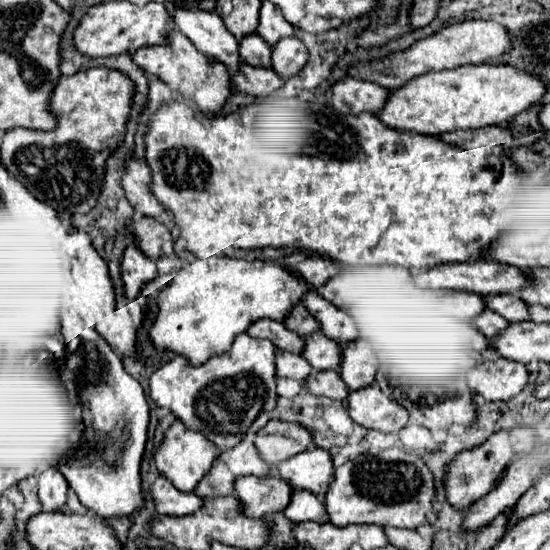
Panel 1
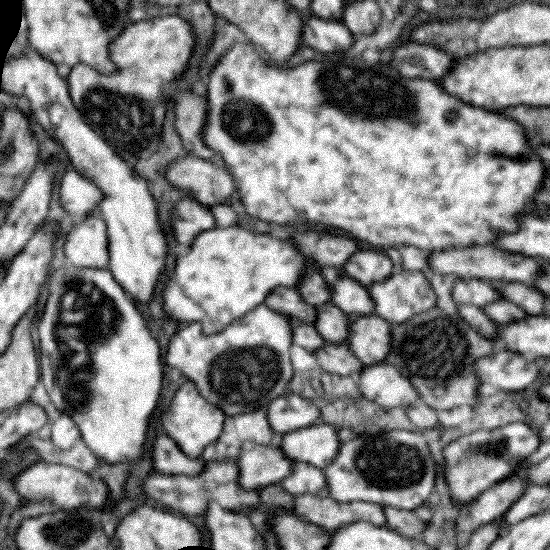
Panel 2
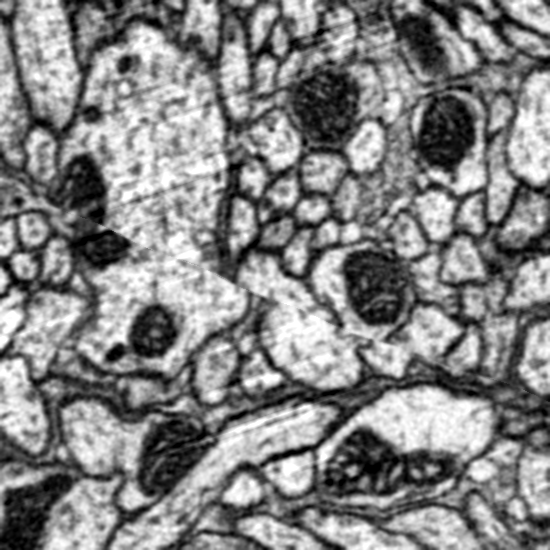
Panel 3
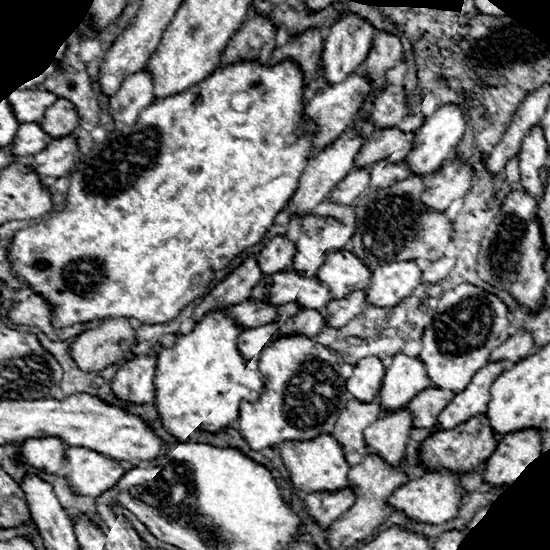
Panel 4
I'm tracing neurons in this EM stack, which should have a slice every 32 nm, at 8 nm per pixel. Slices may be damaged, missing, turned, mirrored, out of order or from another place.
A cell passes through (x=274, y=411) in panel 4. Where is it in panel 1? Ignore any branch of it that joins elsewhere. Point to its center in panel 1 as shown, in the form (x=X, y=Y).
(x=230, y=396)

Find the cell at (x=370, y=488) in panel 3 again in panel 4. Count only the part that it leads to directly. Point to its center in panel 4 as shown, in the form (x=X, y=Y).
(x=218, y=503)

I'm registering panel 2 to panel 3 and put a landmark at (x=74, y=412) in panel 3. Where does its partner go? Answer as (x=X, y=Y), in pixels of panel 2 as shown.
(x=173, y=33)

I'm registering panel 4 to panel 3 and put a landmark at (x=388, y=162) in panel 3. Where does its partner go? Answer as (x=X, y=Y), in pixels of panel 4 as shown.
(x=403, y=307)

